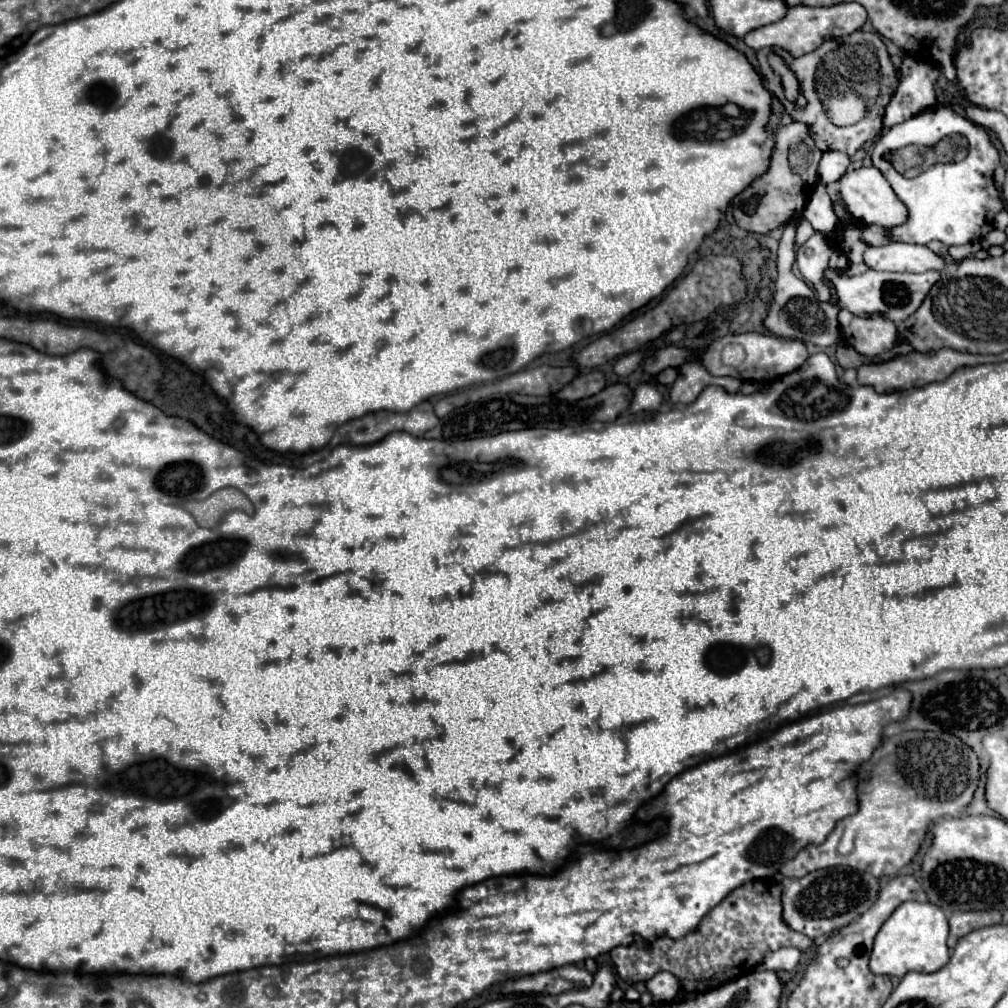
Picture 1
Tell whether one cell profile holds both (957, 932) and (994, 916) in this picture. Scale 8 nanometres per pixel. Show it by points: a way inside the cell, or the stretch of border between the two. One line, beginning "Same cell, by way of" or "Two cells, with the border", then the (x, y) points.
Same cell, by way of (964, 926), (969, 916)

